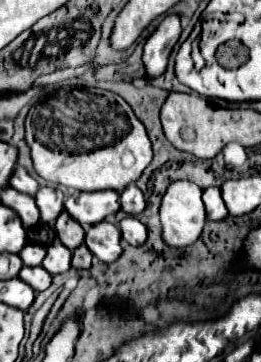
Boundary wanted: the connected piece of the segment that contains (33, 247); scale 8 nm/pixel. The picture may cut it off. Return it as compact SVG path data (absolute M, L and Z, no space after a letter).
M26 244L18 256L22 258L24 266L40 266L46 256L46 250L38 244Z

